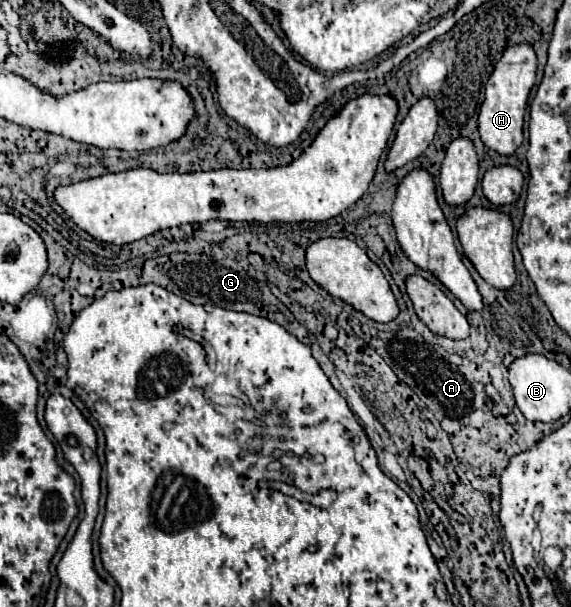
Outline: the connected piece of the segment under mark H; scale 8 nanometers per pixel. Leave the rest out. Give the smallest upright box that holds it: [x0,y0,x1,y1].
[478,43,536,155]

